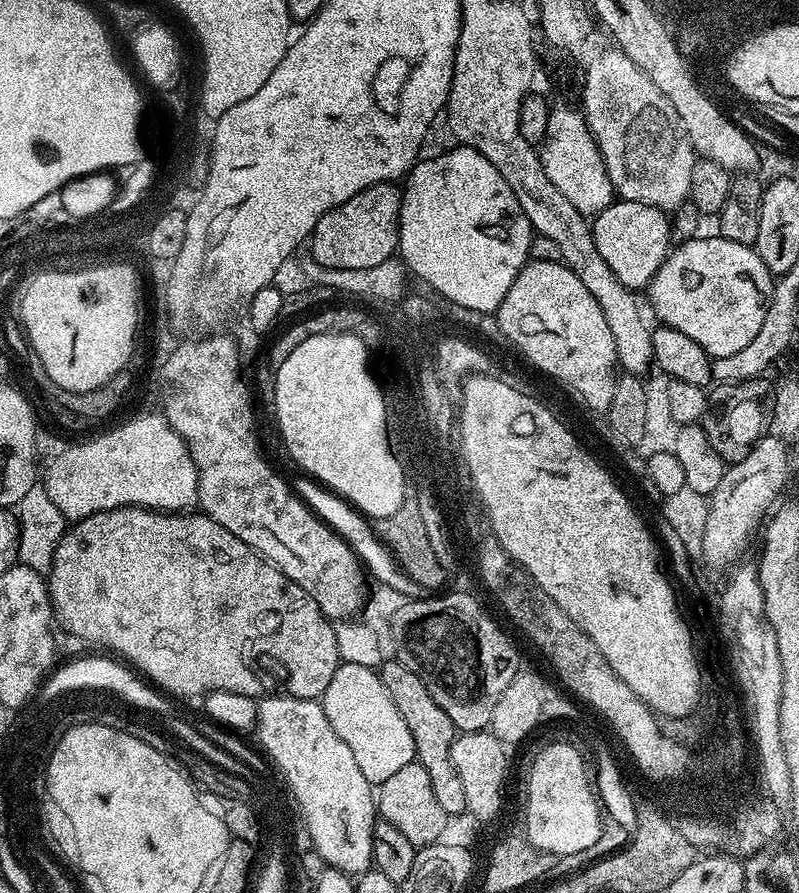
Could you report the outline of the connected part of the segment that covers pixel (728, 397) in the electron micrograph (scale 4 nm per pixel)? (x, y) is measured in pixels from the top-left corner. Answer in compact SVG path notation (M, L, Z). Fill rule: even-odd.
M768 378L743 380L740 383L717 383L708 392L702 427L706 438L710 438L710 446L714 446L714 450L718 450L720 457L728 464L736 464L746 458L746 454L750 454L752 447L769 431L774 384L766 379Z

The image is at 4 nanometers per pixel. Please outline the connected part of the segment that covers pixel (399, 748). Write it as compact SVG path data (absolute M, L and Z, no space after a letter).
M341 663L334 678L330 678L330 686L326 686L322 703L330 726L334 726L334 734L350 746L358 761L358 770L362 770L374 786L386 782L386 778L402 770L402 766L415 761L414 738L410 738L410 730L406 730L406 722L402 722L398 706L390 702L390 694L386 694L377 669Z

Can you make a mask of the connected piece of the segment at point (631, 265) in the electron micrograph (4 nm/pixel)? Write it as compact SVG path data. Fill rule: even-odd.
M617 199L606 206L606 210L595 213L591 226L594 246L598 246L598 254L602 254L606 266L614 272L614 278L627 288L647 289L670 251L670 220L666 213L642 202Z

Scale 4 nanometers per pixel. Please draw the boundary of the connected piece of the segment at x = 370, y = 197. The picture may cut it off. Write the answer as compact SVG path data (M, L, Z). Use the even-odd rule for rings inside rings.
M395 183L375 184L322 214L310 237L311 259L324 268L338 270L366 270L393 259L400 246L401 195Z

